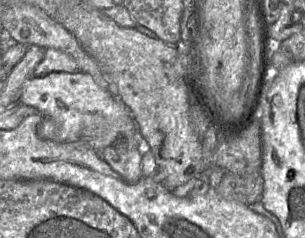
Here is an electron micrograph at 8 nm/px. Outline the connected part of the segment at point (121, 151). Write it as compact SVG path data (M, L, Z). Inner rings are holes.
M117 143L106 147L101 156L125 181L136 183L142 178L142 155L138 149L126 148L123 143Z

